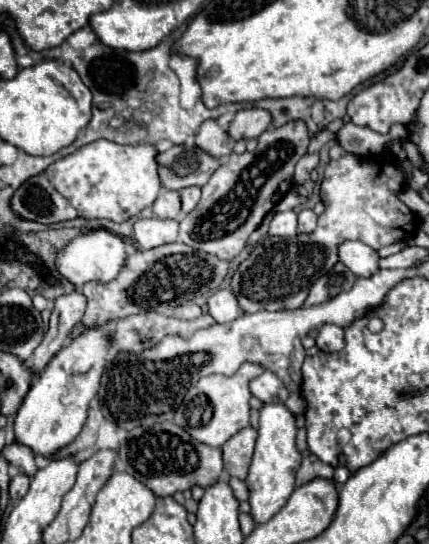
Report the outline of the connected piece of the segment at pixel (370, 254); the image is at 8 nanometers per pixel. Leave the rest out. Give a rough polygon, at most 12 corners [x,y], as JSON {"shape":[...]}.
{"shape":[[358,240],[340,246],[340,262],[358,278],[378,272],[378,252]]}

